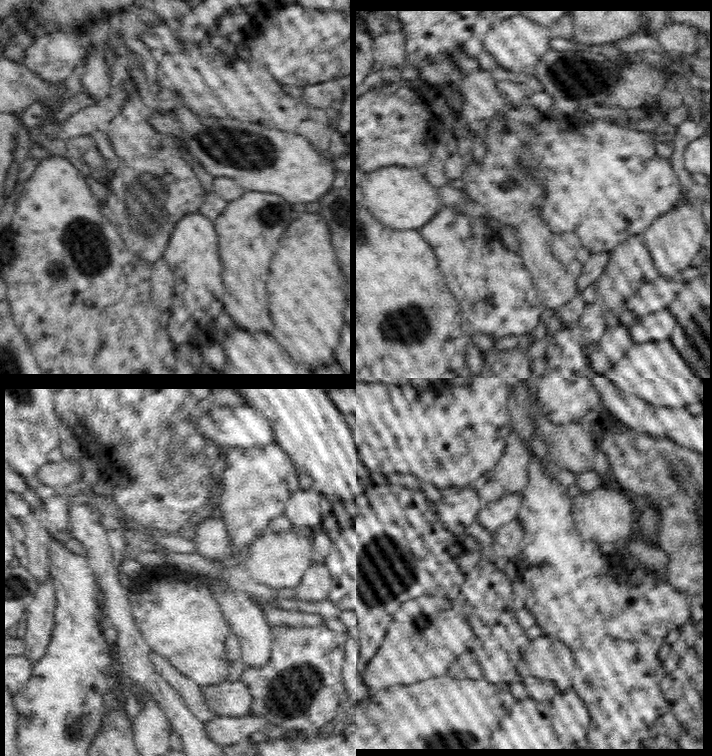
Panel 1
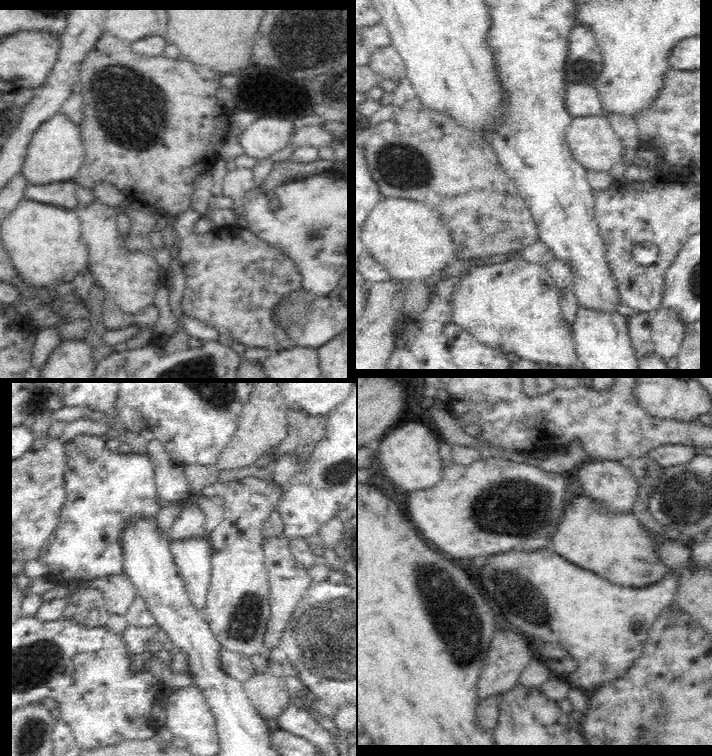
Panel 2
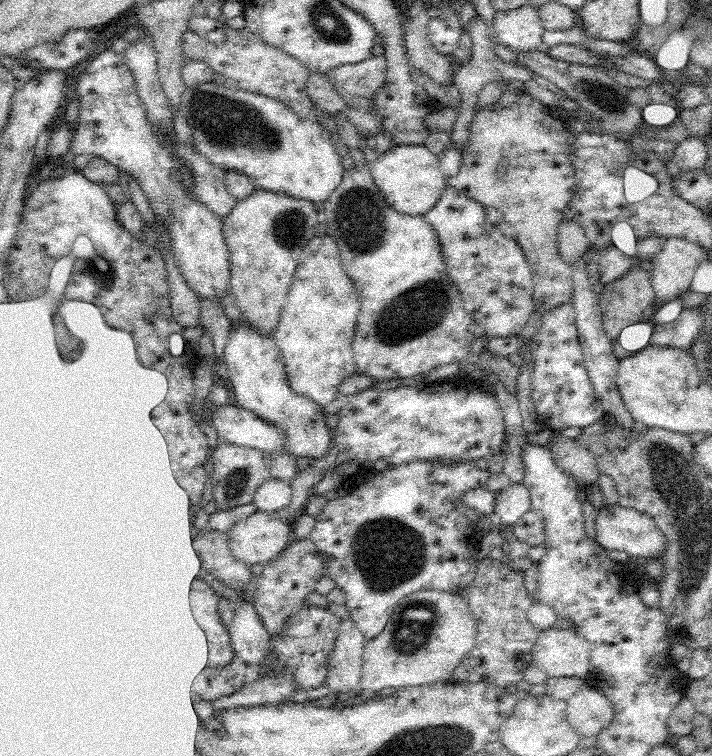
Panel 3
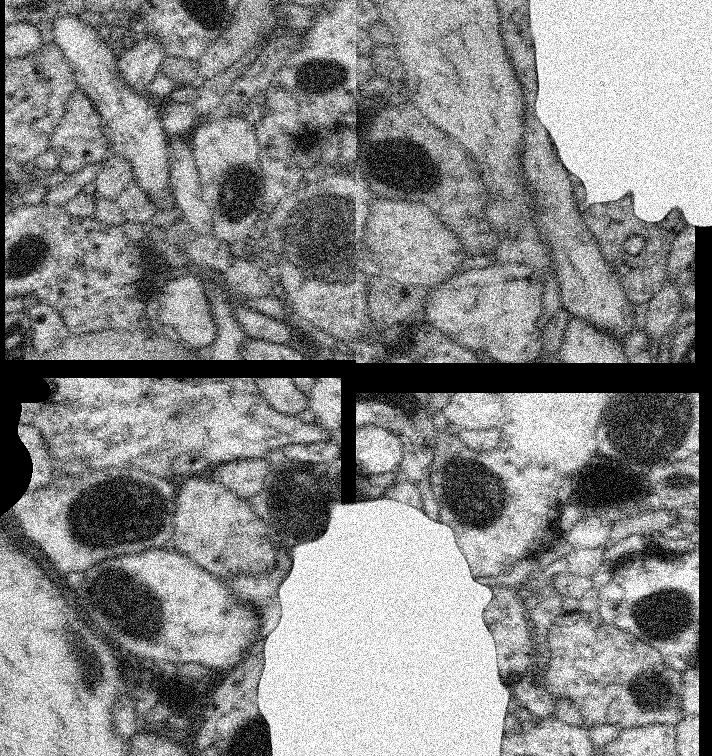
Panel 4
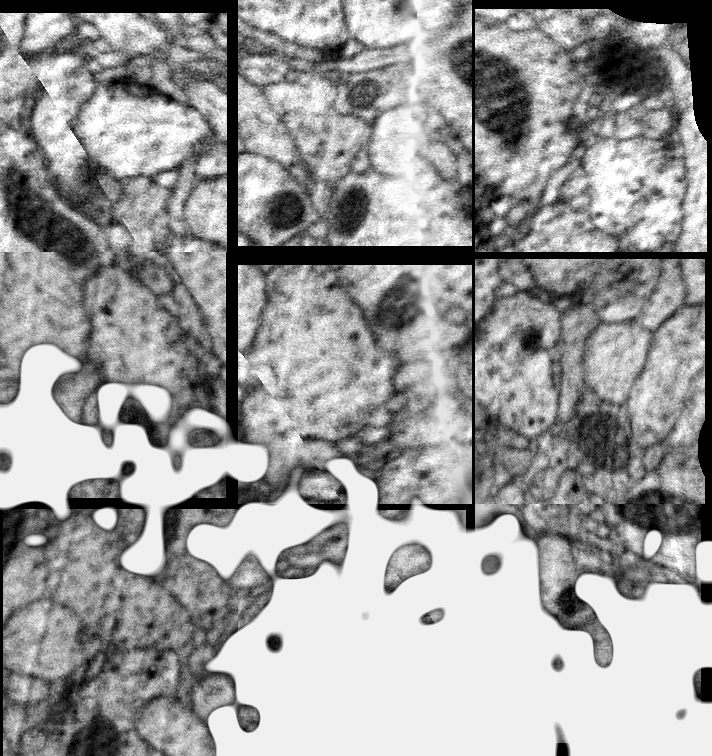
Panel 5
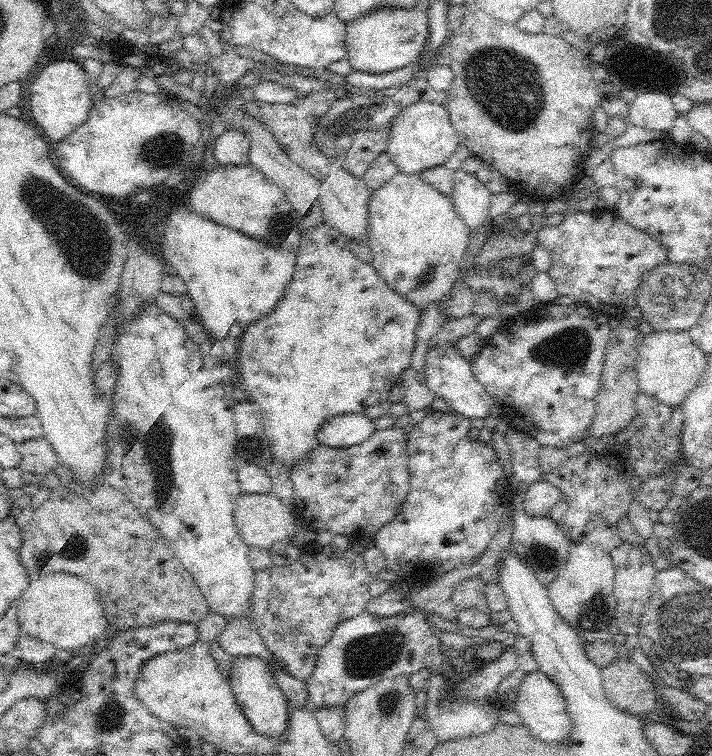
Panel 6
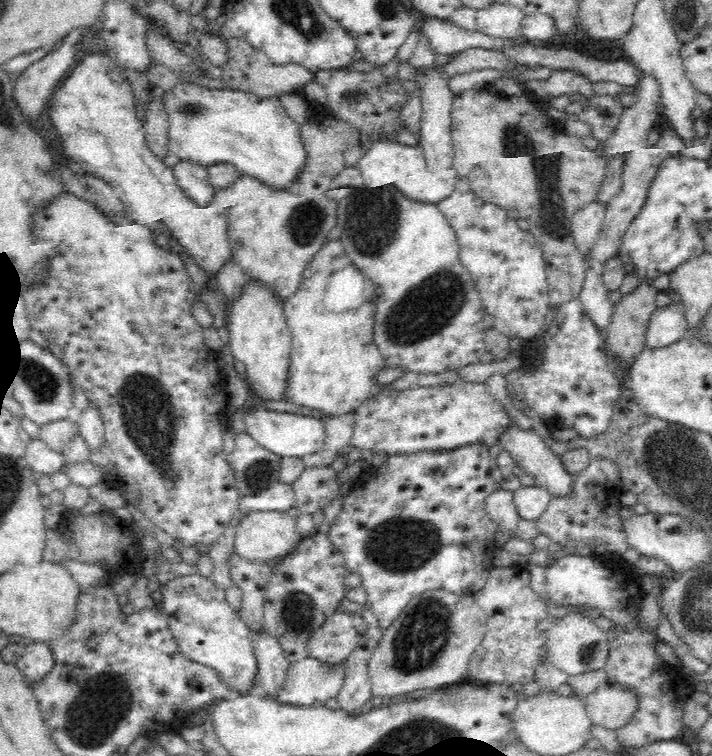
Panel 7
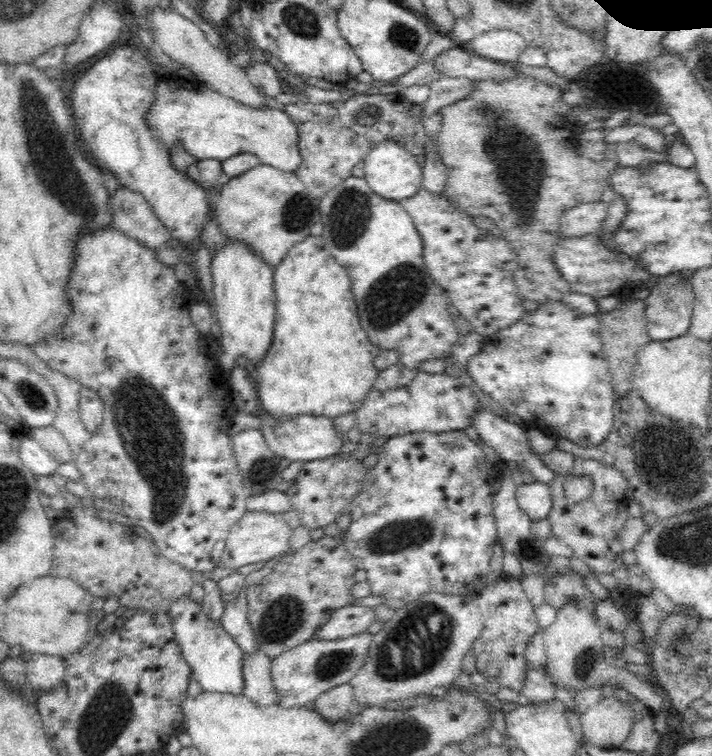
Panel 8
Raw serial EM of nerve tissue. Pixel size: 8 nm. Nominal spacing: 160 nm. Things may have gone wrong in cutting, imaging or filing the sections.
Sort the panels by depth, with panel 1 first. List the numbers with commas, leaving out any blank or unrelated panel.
1, 3, 7, 8, 5, 6, 2, 4

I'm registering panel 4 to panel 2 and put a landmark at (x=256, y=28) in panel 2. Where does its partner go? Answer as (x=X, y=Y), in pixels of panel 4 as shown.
(x=594, y=417)

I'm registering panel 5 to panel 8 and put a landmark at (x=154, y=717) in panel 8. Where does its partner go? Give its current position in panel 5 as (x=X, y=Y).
(x=145, y=743)

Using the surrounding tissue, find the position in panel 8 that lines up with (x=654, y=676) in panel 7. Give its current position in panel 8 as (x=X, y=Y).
(x=638, y=701)

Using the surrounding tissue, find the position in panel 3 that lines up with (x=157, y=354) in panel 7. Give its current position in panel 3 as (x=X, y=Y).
(x=144, y=356)

